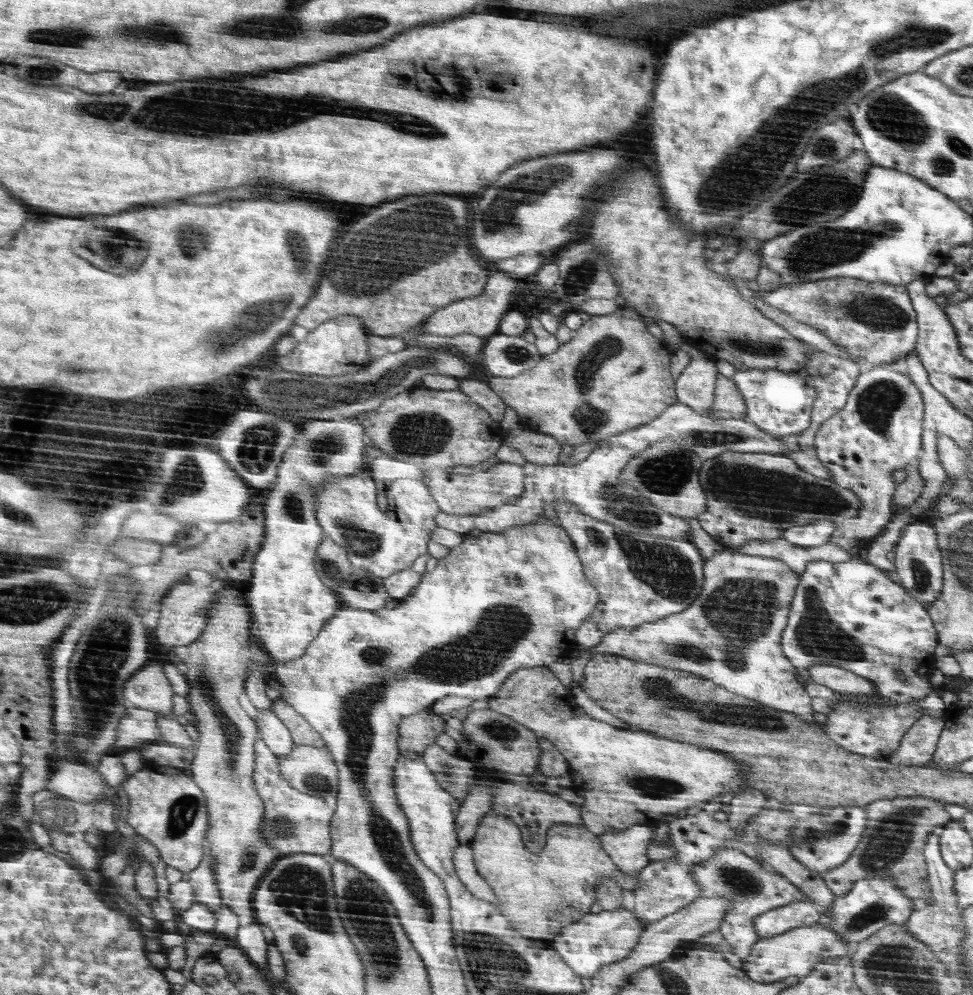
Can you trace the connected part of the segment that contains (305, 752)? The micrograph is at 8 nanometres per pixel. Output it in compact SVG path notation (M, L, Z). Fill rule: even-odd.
M296 745L292 753L279 760L281 774L302 794L336 800L340 788L340 770L326 747Z

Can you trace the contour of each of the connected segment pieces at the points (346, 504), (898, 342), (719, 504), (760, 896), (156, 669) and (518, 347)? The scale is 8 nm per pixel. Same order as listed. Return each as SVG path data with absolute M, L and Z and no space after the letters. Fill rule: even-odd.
M368 474L354 478L330 478L317 498L317 519L325 537L346 550L356 571L370 572L388 578L394 572L411 568L418 557L427 552L428 533L437 526L441 508L430 488L420 480L394 480L387 491L388 507L384 512L376 504L376 488Z
M836 277L816 282L798 282L786 286L779 285L774 290L762 290L758 286L754 291L764 299L770 307L778 308L792 315L798 322L807 324L822 332L826 338L836 342L842 350L846 350L846 358L861 364L895 365L903 361L916 349L920 336L920 324L917 322L917 311L913 309L912 299L906 285L893 285L880 282L868 282L850 277Z
M727 451L710 460L704 460L703 463L700 482L708 496L708 508L696 521L702 528L706 528L707 534L714 534L714 538L718 538L716 541L722 542L724 546L740 547L754 540L778 540L787 529L808 525L822 518L830 518L840 524L861 512L862 501L855 491L830 479L805 472L786 455Z
M720 849L718 853L714 853L712 859L694 865L692 874L693 882L704 891L701 898L721 897L731 901L731 908L725 912L719 931L733 949L732 952L739 956L743 963L750 953L753 953L753 947L759 940L756 929L758 917L792 902L809 901L800 888L791 883L786 876L773 871L772 868L767 869L766 865L762 865L738 849Z
M160 662L136 673L126 685L125 698L131 705L168 715L174 712L176 690Z
M500 332L491 335L482 350L482 364L492 377L515 377L530 370L541 359L534 343L530 343L523 336L508 336Z

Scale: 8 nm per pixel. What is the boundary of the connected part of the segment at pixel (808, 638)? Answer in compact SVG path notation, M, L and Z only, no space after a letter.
M855 549L855 553L858 553L858 558L851 558L846 562L830 562L830 561L814 561L807 563L806 568L801 576L801 582L797 586L796 596L794 597L794 614L790 616L790 630L786 630L786 638L781 638L781 642L786 642L786 654L790 654L790 662L796 666L798 671L801 671L804 675L811 668L810 666L820 665L836 665L844 670L850 670L857 676L862 678L868 678L876 683L876 692L872 694L875 700L884 701L886 705L900 704L900 703L915 703L918 704L926 695L930 694L933 689L933 684L930 684L930 675L932 675L934 669L936 669L936 650L940 644L938 631L934 625L932 616L924 604L918 602L916 598L909 594L902 586L902 582L899 578L890 578L890 574L886 574L886 570L882 567L874 566L870 560L866 558L866 549Z

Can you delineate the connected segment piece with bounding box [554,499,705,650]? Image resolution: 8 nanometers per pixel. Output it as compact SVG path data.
M554 501L560 525L567 531L580 556L584 575L598 589L601 600L577 630L579 648L591 650L605 634L614 630L634 630L638 626L680 614L704 588L705 560L689 538L663 538L616 532L616 526L582 513L572 501Z

